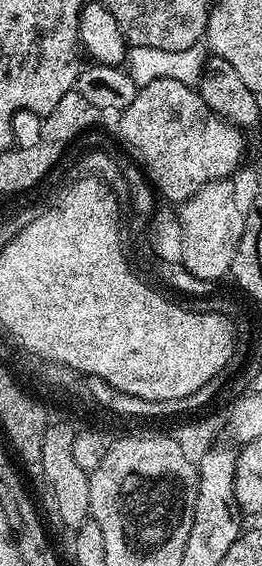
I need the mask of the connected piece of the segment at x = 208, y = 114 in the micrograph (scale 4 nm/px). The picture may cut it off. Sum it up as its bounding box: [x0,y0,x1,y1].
[118,78,244,194]

